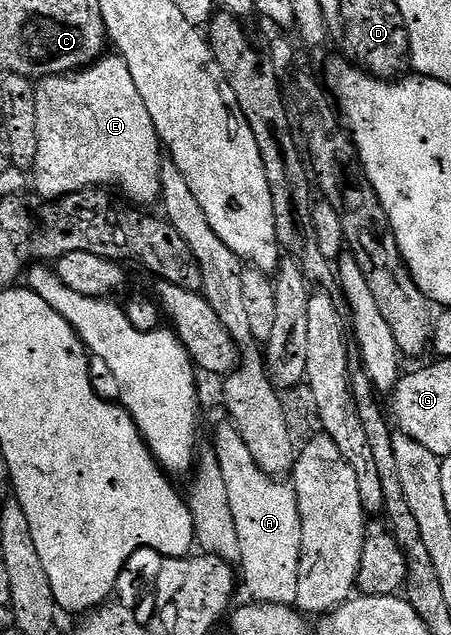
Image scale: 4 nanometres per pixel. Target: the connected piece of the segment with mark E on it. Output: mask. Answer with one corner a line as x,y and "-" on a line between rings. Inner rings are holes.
104,55
86,69
63,73
60,77
42,78
35,87
35,102
37,159
33,166
33,189
39,196
54,199
82,189
114,187
128,202
139,207
151,207
147,205
160,200
161,167
165,157
153,115
149,115
145,108
145,99
141,99
141,91
137,91
137,83
133,83
133,75
129,75
123,57

